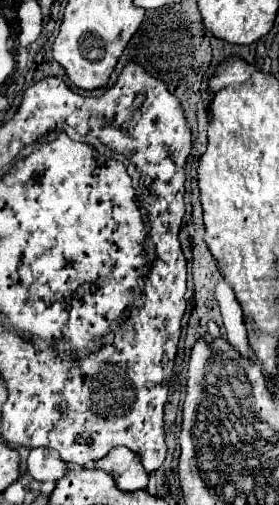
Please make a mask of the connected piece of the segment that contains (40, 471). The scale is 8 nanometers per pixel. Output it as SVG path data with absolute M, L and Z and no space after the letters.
M33 448L27 460L27 470L39 482L57 482L67 472L67 464L51 448Z

